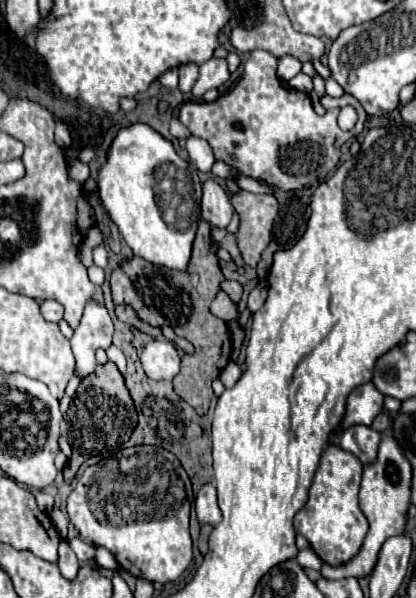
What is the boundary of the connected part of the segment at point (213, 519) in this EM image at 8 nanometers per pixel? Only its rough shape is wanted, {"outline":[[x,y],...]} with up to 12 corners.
{"outline":[[205,484],[195,500],[201,524],[217,524],[217,490]]}

